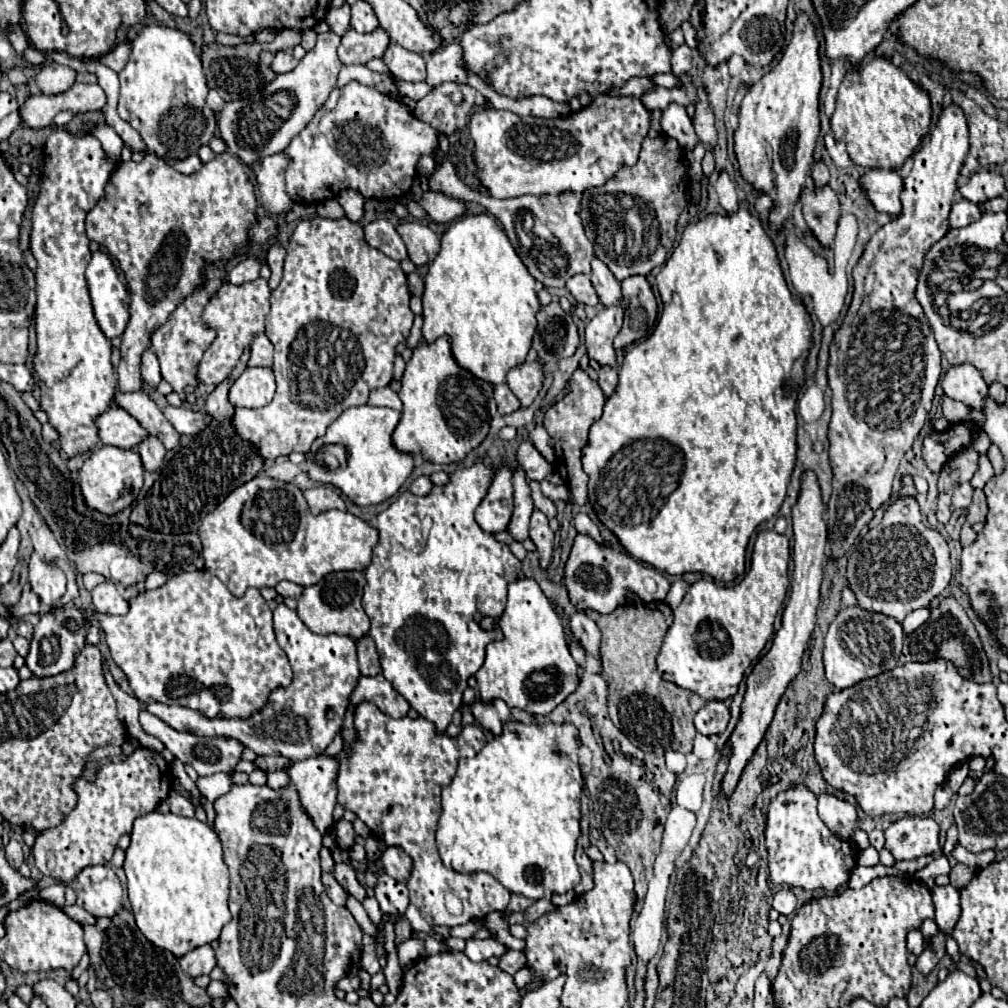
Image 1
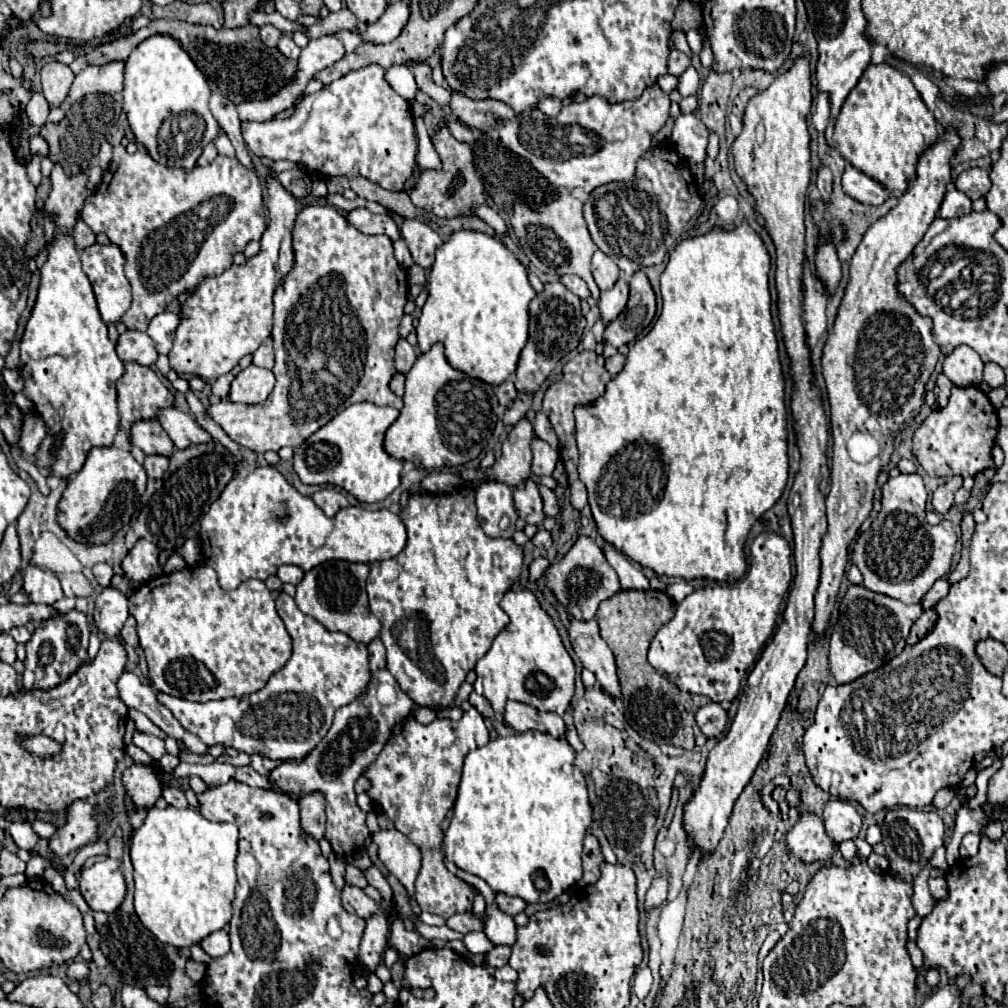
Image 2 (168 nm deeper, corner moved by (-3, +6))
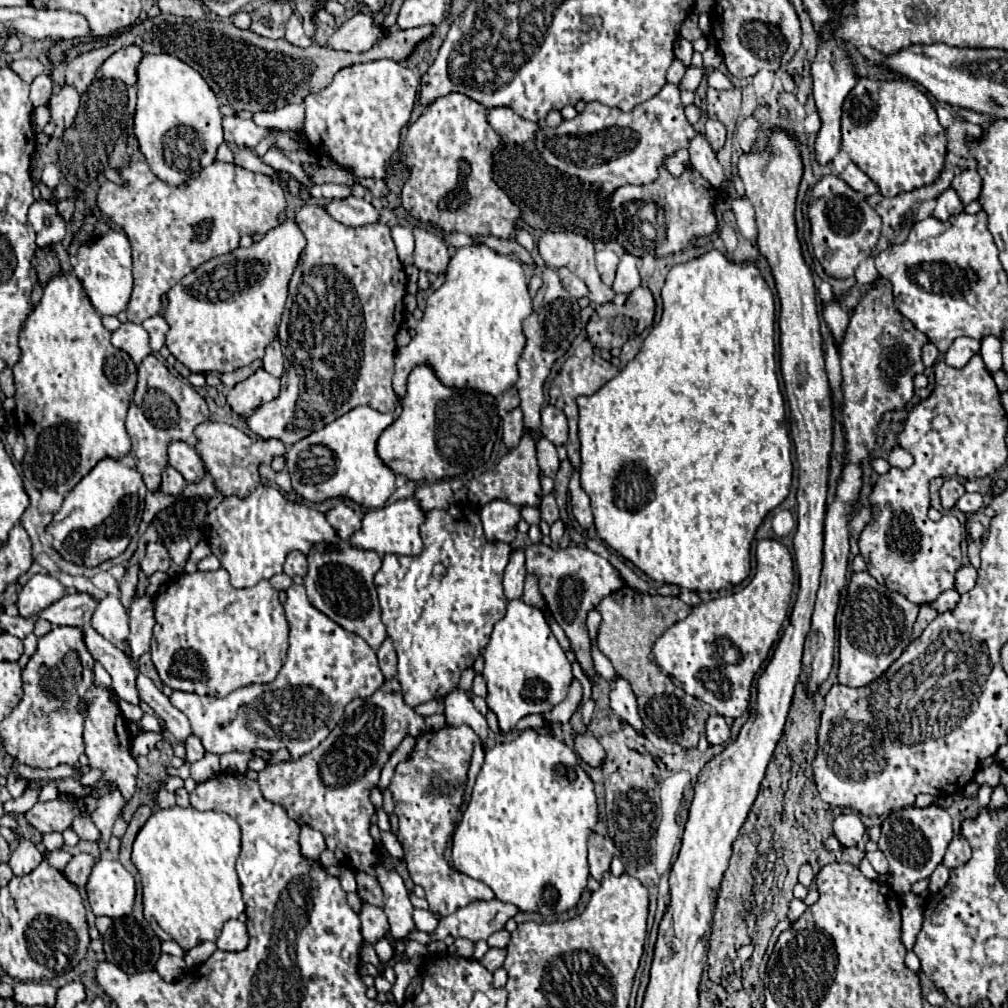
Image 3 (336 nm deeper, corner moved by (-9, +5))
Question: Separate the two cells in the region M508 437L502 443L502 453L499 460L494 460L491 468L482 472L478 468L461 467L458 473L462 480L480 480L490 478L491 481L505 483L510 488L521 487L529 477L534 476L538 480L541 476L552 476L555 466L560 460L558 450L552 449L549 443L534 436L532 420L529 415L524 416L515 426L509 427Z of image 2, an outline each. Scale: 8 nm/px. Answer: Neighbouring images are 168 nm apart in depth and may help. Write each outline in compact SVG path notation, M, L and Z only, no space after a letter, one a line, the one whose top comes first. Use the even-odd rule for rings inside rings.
M524 416L515 426L509 427L508 437L502 443L502 453L499 460L494 460L491 468L482 472L478 468L461 467L458 473L462 480L480 480L490 478L491 481L505 483L510 488L521 487L532 476L532 449L534 439L532 420Z
M534 436L531 442L532 449L532 476L538 480L541 476L552 476L555 466L560 460L558 450L552 449L549 443Z

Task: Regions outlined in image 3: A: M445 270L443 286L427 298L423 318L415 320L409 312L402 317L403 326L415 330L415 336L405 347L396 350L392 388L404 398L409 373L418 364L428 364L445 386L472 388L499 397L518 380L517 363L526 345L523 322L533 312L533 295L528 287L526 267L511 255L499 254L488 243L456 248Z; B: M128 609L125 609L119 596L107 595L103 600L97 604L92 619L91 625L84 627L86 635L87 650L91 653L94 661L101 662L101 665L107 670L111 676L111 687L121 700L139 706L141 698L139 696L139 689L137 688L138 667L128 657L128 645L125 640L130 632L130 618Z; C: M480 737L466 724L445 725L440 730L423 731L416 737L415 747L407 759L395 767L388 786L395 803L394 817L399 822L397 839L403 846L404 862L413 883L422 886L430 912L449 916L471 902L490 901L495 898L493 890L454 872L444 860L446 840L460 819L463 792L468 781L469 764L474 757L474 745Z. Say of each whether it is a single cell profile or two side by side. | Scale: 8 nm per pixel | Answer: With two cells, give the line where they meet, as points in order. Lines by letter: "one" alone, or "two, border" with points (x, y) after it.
A: one
B: two, border (91, 627), (109, 640), (126, 654)
C: one

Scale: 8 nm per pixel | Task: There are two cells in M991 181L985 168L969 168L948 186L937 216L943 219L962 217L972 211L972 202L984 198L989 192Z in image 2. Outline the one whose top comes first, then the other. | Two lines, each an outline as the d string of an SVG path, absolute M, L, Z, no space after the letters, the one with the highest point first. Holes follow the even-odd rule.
M969 168L957 176L952 185L974 202L984 198L984 195L989 192L991 186L989 172L985 168Z
M951 184L945 192L937 216L942 217L943 219L954 219L955 217L962 217L971 211L971 199Z

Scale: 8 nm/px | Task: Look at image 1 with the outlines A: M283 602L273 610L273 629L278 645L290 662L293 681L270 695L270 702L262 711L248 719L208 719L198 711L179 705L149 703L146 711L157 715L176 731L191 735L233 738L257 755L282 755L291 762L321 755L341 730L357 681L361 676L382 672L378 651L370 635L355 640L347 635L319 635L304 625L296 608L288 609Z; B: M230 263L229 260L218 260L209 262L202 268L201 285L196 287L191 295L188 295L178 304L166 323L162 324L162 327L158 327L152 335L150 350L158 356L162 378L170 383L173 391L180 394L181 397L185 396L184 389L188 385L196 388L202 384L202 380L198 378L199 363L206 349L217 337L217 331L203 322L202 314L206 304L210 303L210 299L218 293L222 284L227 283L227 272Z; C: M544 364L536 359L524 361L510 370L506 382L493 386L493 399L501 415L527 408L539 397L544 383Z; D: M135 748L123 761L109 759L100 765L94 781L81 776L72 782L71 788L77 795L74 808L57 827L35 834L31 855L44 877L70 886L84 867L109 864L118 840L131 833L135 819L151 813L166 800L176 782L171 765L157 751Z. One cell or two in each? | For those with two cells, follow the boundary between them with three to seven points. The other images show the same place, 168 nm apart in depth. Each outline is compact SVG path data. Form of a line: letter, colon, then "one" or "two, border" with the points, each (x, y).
A: two, border (355, 640), (356, 660), (361, 675)
B: one
C: two, border (505, 382), (513, 394), (521, 406)
D: one

